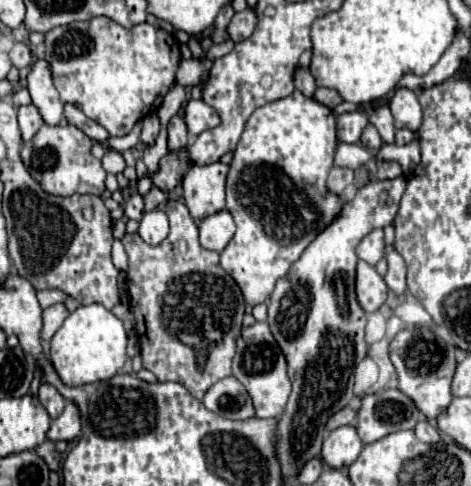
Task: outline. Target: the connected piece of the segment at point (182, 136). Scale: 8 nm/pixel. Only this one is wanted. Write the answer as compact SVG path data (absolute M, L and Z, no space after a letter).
M172 116L168 122L168 148L188 146L188 128L182 116Z

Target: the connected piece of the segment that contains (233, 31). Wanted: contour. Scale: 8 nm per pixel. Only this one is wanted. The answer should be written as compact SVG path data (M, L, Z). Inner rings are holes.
M246 8L244 12L236 12L230 26L228 26L228 34L232 42L242 42L246 40L254 28L258 24L258 14L254 8Z

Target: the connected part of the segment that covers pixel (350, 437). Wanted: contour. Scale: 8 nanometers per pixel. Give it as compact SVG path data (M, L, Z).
M340 426L332 430L322 444L322 460L330 468L348 468L362 452L364 444L354 426Z

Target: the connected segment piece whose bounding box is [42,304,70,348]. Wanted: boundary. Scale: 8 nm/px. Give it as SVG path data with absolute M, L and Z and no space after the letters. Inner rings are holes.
M54 304L50 308L44 310L44 328L42 328L42 342L44 342L44 348L48 348L52 336L56 334L56 330L62 326L62 322L66 320L68 316L68 308L64 304Z

